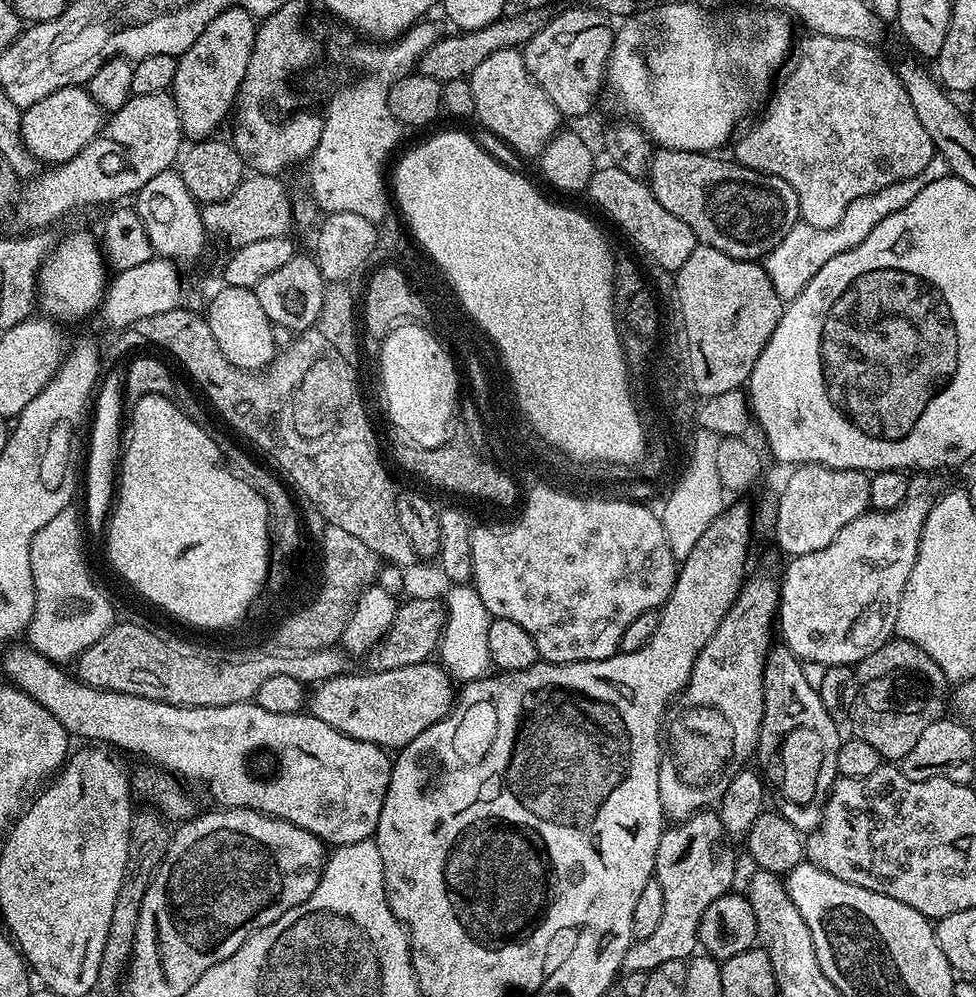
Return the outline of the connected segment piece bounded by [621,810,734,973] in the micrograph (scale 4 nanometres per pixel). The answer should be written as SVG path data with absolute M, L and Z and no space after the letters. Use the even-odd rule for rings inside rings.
M712 810L696 812L665 829L660 836L653 872L655 880L662 886L662 899L665 901L661 922L654 934L633 941L623 955L623 973L649 973L663 962L685 961L695 953L702 914L715 898L727 895L733 887L734 870L730 863L722 860L725 834L719 815Z

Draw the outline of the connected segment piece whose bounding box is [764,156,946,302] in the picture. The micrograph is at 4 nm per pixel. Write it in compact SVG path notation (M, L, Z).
M934 156L930 164L927 164L921 174L916 175L914 179L891 183L890 186L875 191L874 194L863 195L862 198L856 198L854 202L850 202L846 212L834 227L816 228L804 221L797 221L790 231L780 237L764 258L767 276L781 301L787 302L794 299L826 262L838 254L860 245L882 218L889 217L890 214L897 213L898 210L908 206L930 182L937 181L945 174L944 161L940 157Z

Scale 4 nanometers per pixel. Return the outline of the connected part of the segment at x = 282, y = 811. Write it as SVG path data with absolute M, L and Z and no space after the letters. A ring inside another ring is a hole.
M13 643L8 650L4 656L7 679L21 692L34 698L34 702L50 710L50 714L62 722L69 737L81 736L84 742L99 742L116 750L126 748L130 752L141 752L160 767L157 769L181 781L201 780L220 808L249 808L264 812L294 826L302 826L302 830L310 830L310 834L328 846L353 844L375 837L382 802L386 802L386 790L390 786L393 761L393 757L380 745L350 738L303 711L270 714L270 710L262 710L262 706L255 702L187 708L142 698L138 694L107 692L77 680L71 671L63 672L57 661L46 658L27 643Z

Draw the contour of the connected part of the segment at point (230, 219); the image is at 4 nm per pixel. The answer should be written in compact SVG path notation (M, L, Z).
M271 173L247 175L230 198L201 207L205 231L226 240L233 249L259 239L287 236L293 229L291 193L287 192L281 177Z

